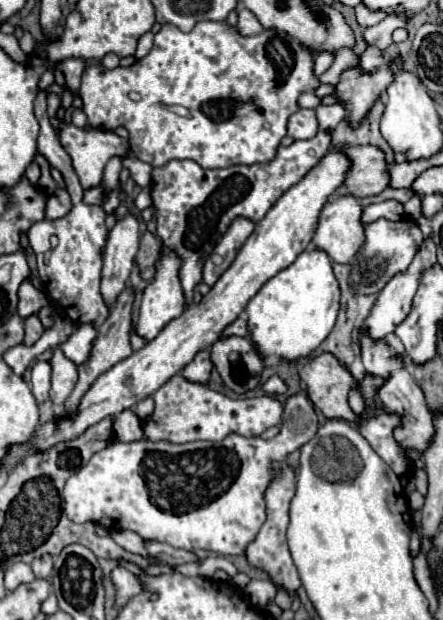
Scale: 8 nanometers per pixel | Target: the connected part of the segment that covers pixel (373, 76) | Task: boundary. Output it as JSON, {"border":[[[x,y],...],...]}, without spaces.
{"border":[[[355,67],[341,75],[341,81],[337,85],[337,95],[339,103],[349,111],[353,127],[363,121],[373,101],[381,95],[381,91],[389,87],[391,81],[393,81],[391,69],[381,69],[377,73],[361,73]]]}

